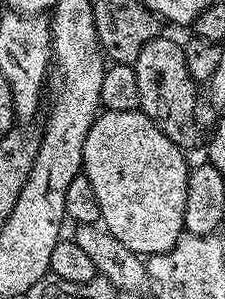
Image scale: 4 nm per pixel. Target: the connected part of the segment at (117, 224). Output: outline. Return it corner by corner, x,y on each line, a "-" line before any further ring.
103,111
96,117
89,135
85,135
82,176
93,183
93,192
97,194
99,221
125,247
134,253
150,255
169,251
184,236
185,195
187,194
187,174
189,164
183,158
184,150
169,140
158,125
142,111

